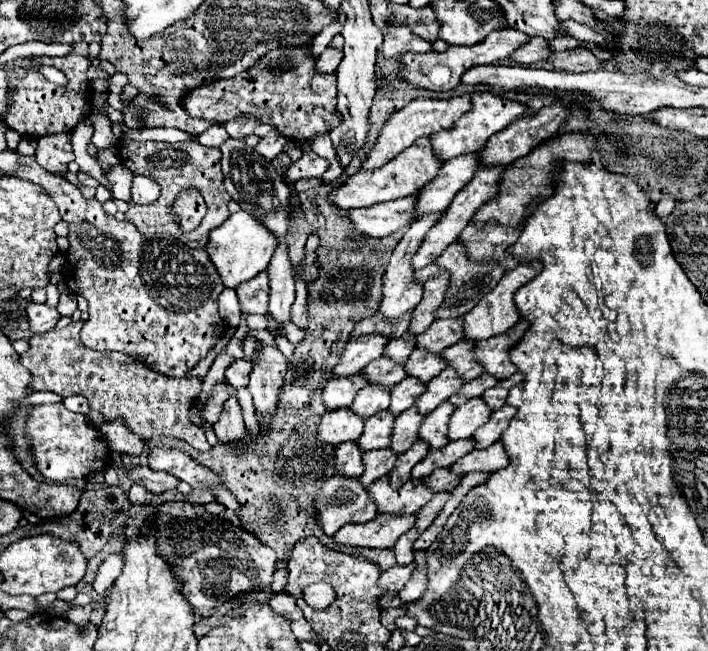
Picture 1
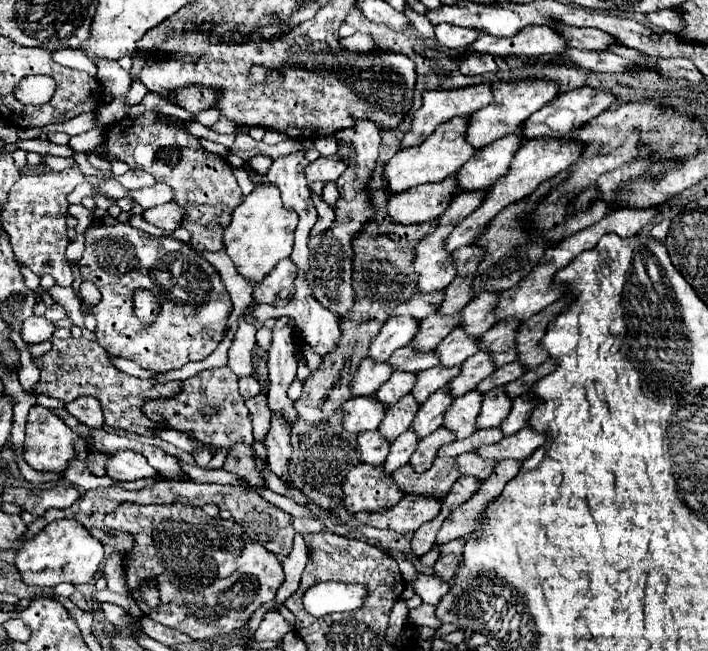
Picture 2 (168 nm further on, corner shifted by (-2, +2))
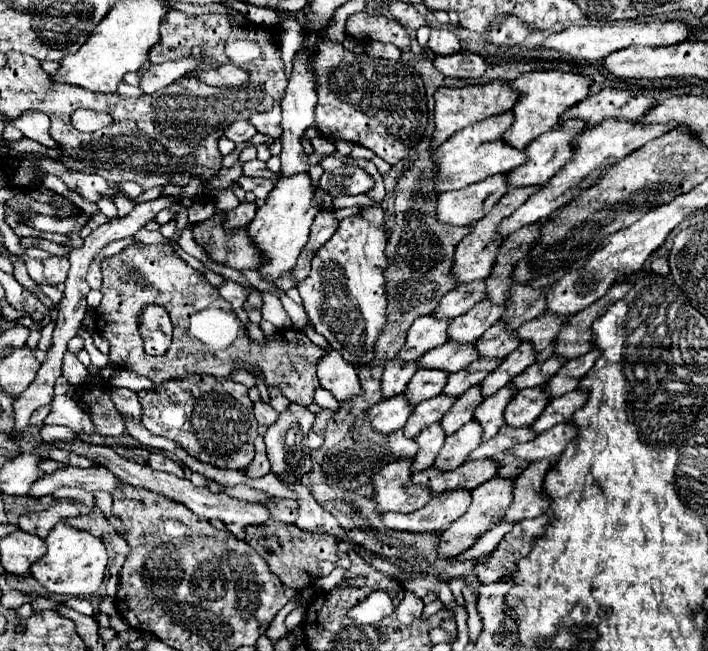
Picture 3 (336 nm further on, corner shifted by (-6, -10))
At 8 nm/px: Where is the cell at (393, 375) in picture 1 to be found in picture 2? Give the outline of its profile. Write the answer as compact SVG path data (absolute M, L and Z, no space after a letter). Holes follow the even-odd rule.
M411 346L397 348L389 356L387 362L395 370L401 370L401 372L421 372L421 370L427 370L427 368L433 368L433 366L439 364L439 360L433 352L417 352Z

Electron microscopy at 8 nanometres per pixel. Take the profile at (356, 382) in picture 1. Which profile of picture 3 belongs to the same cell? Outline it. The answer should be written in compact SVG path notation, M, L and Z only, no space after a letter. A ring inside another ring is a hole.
M389 360L385 364L383 370L383 380L381 380L381 388L383 388L383 396L391 398L397 396L401 392L405 392L411 376L415 374L415 370L419 370L419 360Z

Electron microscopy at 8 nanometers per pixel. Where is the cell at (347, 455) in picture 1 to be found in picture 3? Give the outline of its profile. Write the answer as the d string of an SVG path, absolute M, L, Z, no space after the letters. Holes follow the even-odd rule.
M397 430L397 432L389 434L387 446L389 446L389 450L391 450L395 456L399 456L399 458L415 456L415 452L417 452L417 448L419 448L413 438L407 438L407 436L403 434L403 430Z

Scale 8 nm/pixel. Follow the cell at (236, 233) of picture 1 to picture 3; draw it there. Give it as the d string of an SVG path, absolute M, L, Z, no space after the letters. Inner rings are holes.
M295 174L295 176L279 178L275 182L275 188L267 196L265 204L257 210L255 218L251 220L251 224L247 228L251 240L255 242L255 246L261 250L261 254L265 258L265 264L259 268L259 274L263 276L263 280L267 280L273 286L273 292L281 298L281 304L283 304L285 312L289 314L289 318L293 322L293 328L297 328L297 330L305 330L307 326L311 326L311 322L307 320L307 314L305 314L301 304L295 304L285 292L275 288L275 280L283 272L287 272L295 266L295 260L297 260L299 252L303 250L303 246L309 240L309 228L313 224L313 218L323 208L321 200L317 200L313 196L315 188L317 188L317 182L313 182L309 174Z

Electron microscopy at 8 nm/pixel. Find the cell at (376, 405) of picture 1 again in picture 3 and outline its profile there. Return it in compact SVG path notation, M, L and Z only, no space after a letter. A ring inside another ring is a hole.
M419 368L411 382L407 384L407 400L415 406L427 398L439 396L443 392L443 384L447 384L447 372L435 370L435 368Z

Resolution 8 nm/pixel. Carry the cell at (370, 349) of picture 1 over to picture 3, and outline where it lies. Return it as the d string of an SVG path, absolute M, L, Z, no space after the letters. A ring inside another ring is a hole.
M433 314L421 316L413 322L413 326L407 332L407 342L397 354L401 360L415 360L423 356L423 352L429 352L437 346L443 346L449 340L447 328L449 328L449 318L435 318Z

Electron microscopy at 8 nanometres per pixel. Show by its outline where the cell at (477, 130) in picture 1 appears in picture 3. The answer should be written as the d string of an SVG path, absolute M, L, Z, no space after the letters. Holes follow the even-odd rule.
M533 70L533 72L521 74L517 80L511 82L511 86L521 92L521 98L517 100L517 104L513 108L515 122L503 134L503 138L507 140L507 144L511 144L515 148L525 148L527 144L531 144L531 140L553 130L559 124L565 110L569 110L571 106L575 106L577 102L587 98L591 84L593 84L593 80L587 76L573 74L573 72L561 72L561 70Z

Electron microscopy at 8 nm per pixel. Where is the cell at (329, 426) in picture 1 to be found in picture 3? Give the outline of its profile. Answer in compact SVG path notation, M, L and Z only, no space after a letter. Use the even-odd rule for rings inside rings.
M399 394L399 396L385 398L379 404L375 404L369 410L369 422L373 424L377 432L391 434L403 428L403 424L411 416L411 410L413 410L413 404L409 404L405 394Z

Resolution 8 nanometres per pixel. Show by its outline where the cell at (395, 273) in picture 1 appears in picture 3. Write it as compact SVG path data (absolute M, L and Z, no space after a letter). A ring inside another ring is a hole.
M523 186L523 188L511 190L509 194L503 196L503 200L499 200L499 204L491 210L491 214L487 214L483 220L473 224L473 232L459 242L457 252L455 252L453 278L457 282L463 284L463 282L487 278L487 272L491 272L491 264L495 262L495 248L499 248L499 244L503 244L503 240L495 240L495 228L499 228L499 220L503 220L503 216L509 216L511 212L515 212L515 208L519 208L519 204L523 204L523 200L527 200L527 196L531 196L531 192L539 192L539 186Z

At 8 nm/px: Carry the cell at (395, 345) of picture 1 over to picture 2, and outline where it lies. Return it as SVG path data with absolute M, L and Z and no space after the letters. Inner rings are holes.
M431 314L419 320L419 334L415 334L415 340L411 340L411 346L419 352L431 352L431 348L435 348L437 342L445 338L457 324L459 324L459 314L455 316Z

